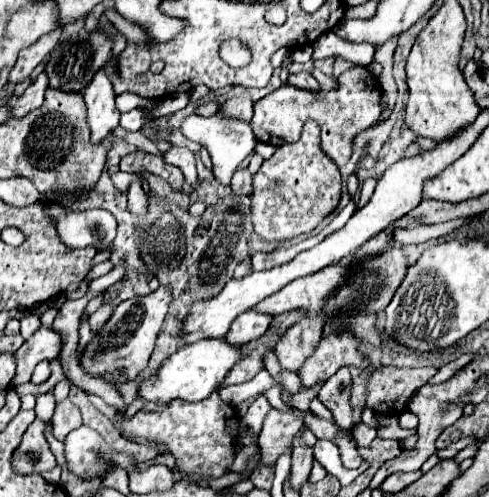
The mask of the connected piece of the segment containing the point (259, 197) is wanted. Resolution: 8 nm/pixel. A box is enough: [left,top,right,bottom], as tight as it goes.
[251,121,341,243]

